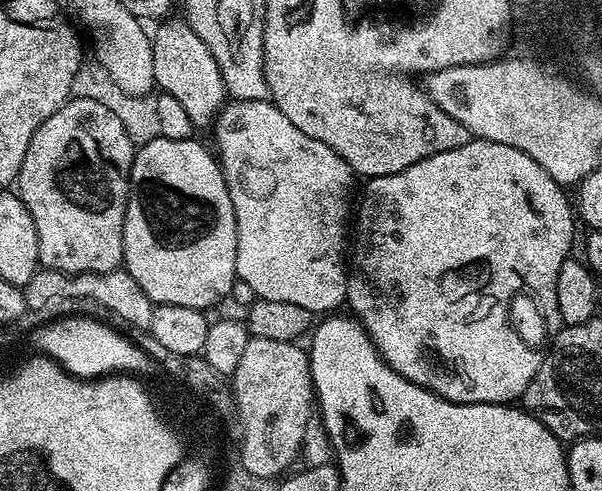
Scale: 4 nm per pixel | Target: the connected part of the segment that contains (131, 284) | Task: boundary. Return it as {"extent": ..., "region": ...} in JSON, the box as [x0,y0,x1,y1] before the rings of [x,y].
{"extent":[23,268,154,330],"region":[[[40,268],[33,274],[32,280],[23,287],[27,300],[27,309],[36,312],[48,320],[57,320],[65,316],[93,317],[99,320],[120,318],[142,330],[149,329],[154,303],[132,279],[130,273],[119,268],[108,273],[66,274],[62,270]]]}

